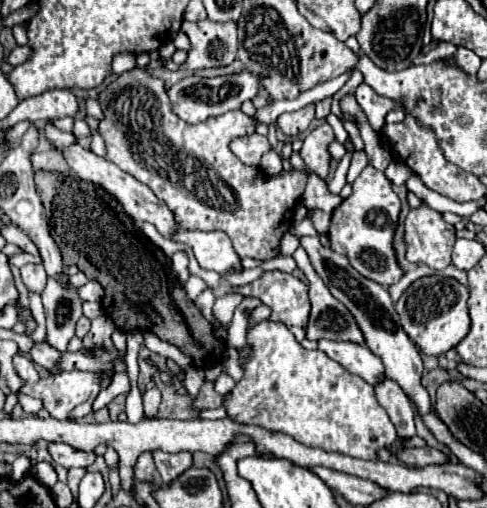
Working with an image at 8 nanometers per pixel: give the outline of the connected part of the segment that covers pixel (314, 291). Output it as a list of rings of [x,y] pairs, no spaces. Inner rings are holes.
[[[299,247],[293,253],[293,259],[297,267],[305,273],[309,281],[309,299],[311,299],[311,317],[309,317],[309,329],[307,339],[345,339],[363,343],[363,335],[353,319],[353,315],[339,303],[329,291],[323,279],[315,275],[315,269],[311,267],[311,259],[307,259],[307,251]]]

